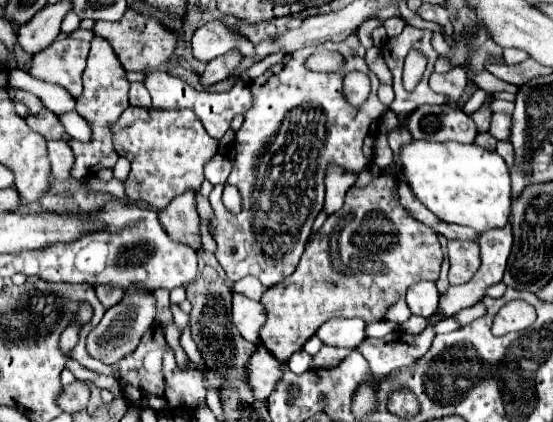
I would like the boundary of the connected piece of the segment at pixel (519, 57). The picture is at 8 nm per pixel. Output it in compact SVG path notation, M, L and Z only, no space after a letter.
M504 49L504 63L506 65L516 65L516 63L522 63L528 59L528 53L524 53L522 49Z

